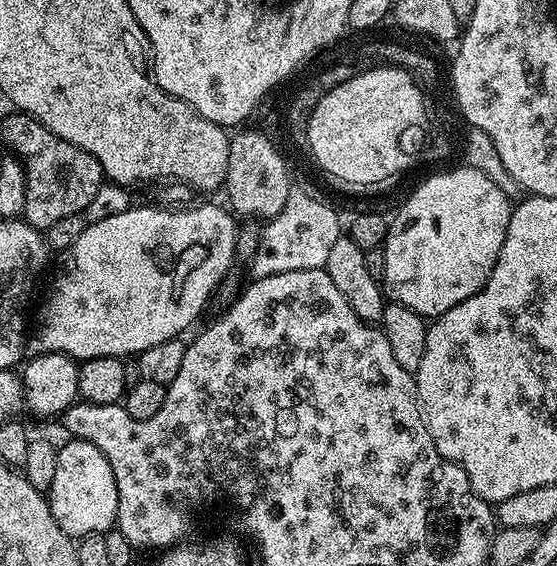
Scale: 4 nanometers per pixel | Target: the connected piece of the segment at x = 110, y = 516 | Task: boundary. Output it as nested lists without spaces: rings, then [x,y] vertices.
[[[73,438],[72,440],[65,440],[69,442],[60,443],[57,451],[57,459],[55,460],[55,480],[51,480],[51,488],[47,492],[49,500],[49,507],[51,512],[55,516],[55,520],[59,524],[59,528],[63,528],[63,532],[67,532],[70,538],[74,540],[80,540],[91,536],[92,534],[104,535],[106,530],[111,530],[116,527],[117,524],[117,509],[119,508],[119,492],[117,491],[117,485],[115,484],[115,472],[111,472],[111,464],[107,464],[107,456],[103,456],[103,452],[99,452],[99,448],[95,448],[95,444],[91,444],[87,440],[82,438]]]

